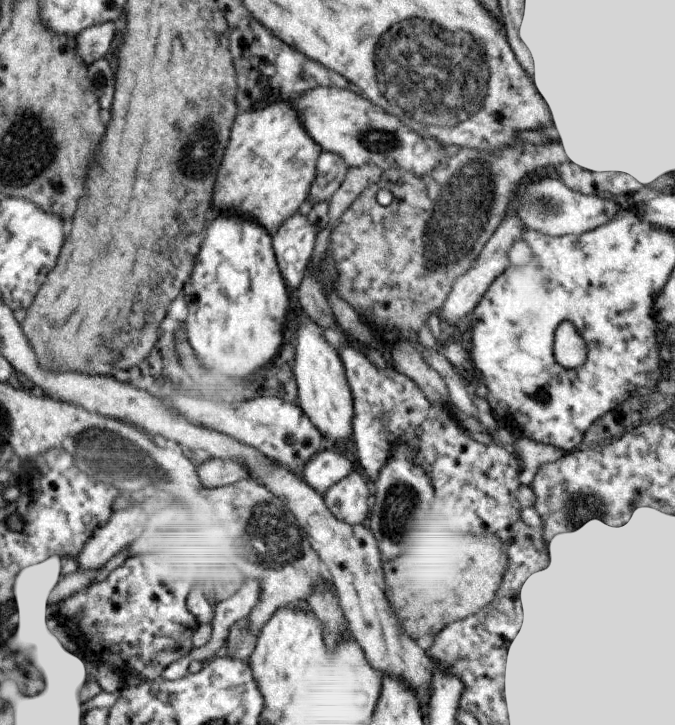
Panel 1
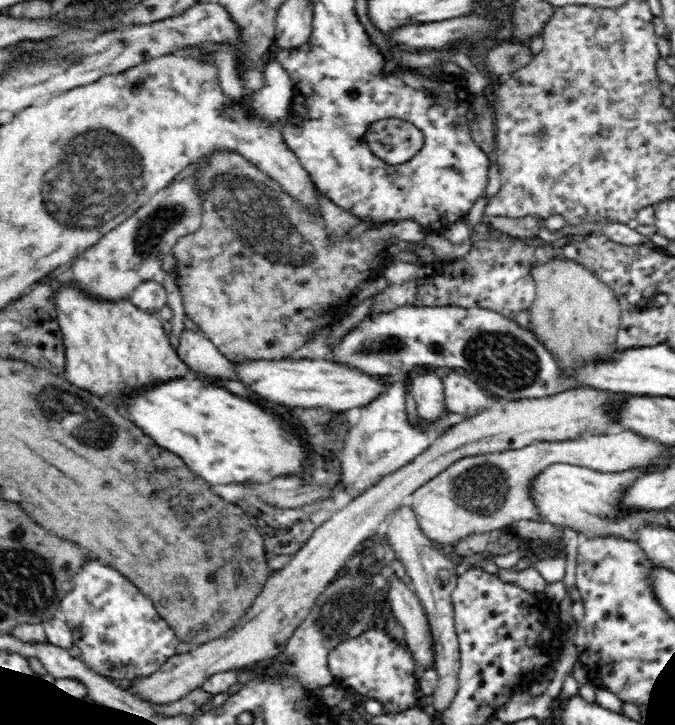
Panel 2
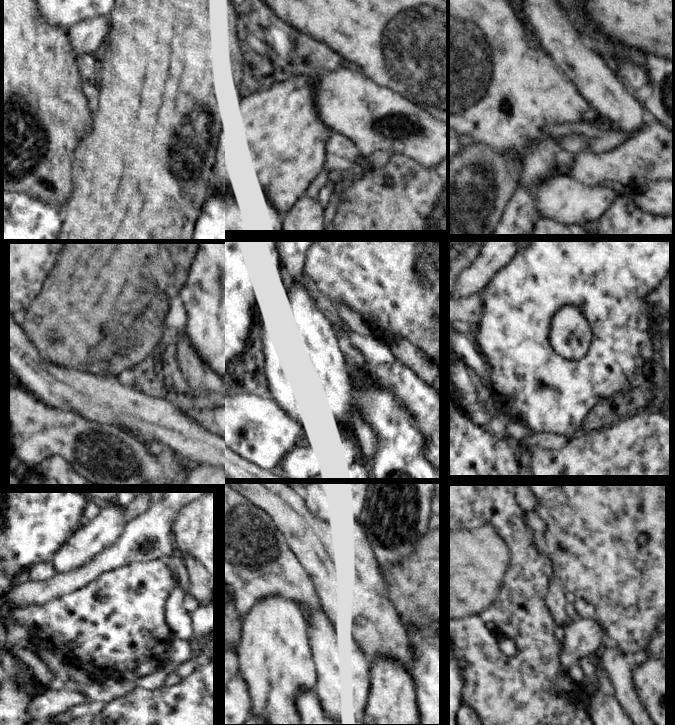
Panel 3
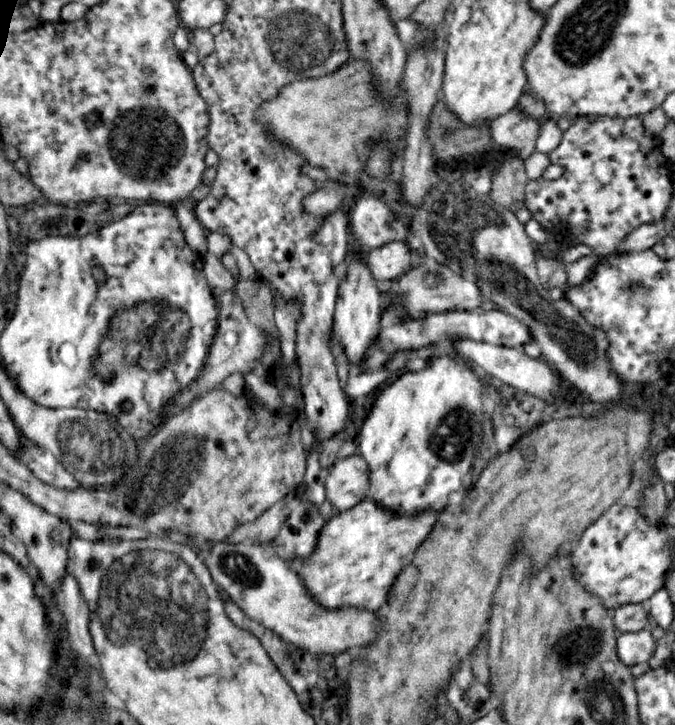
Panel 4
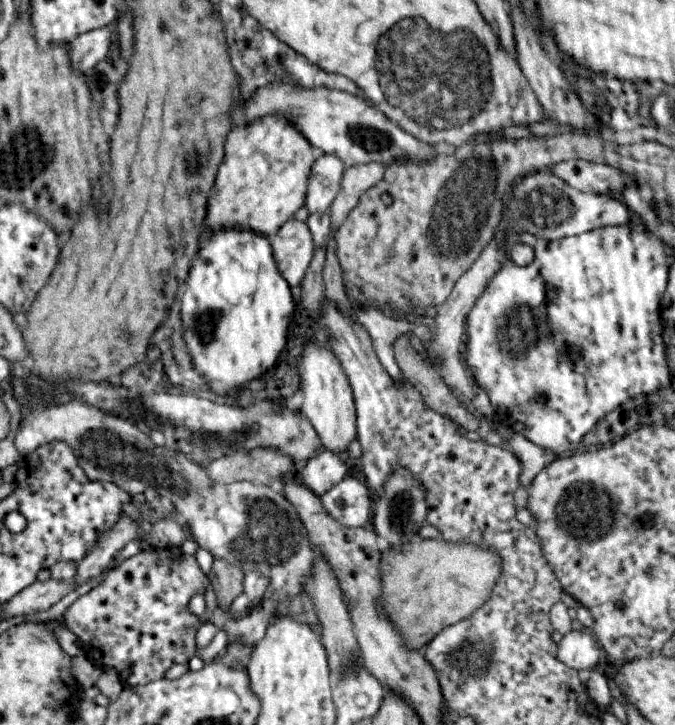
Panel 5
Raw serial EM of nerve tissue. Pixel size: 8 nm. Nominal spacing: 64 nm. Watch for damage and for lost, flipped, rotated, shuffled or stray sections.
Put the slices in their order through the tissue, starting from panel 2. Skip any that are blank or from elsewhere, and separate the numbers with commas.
2, 3, 1, 5, 4

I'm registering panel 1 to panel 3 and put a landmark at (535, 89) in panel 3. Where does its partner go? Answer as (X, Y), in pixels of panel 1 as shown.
(527, 100)

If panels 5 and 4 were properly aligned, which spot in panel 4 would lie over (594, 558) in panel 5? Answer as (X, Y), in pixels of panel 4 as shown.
(155, 97)

